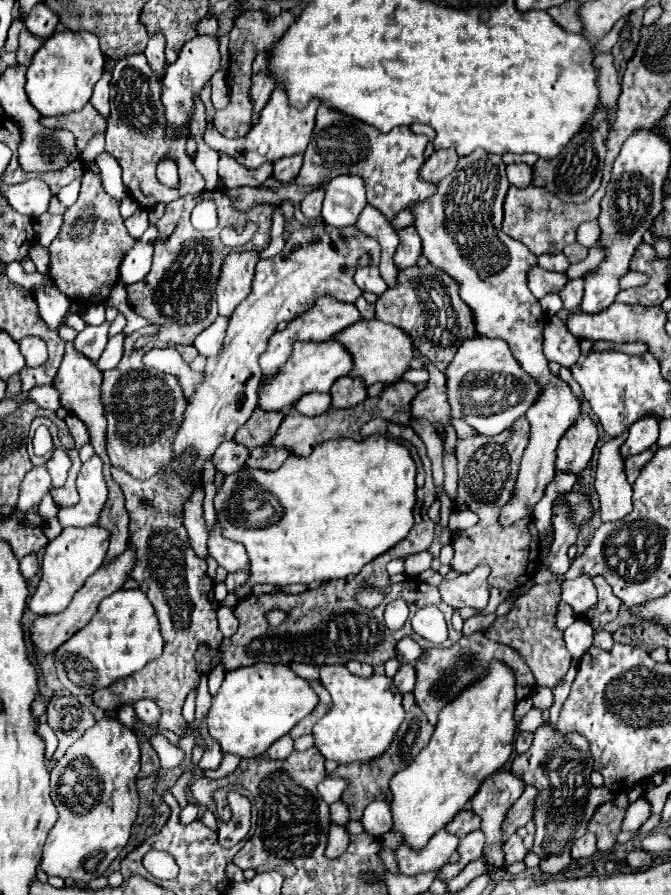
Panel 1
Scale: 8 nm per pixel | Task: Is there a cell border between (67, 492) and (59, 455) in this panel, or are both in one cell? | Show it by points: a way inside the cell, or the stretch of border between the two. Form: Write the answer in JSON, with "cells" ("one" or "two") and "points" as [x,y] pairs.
{"cells":"two","points":[[52,488],[62,487],[66,483],[68,472],[72,467],[72,459],[69,457],[67,451]]}

